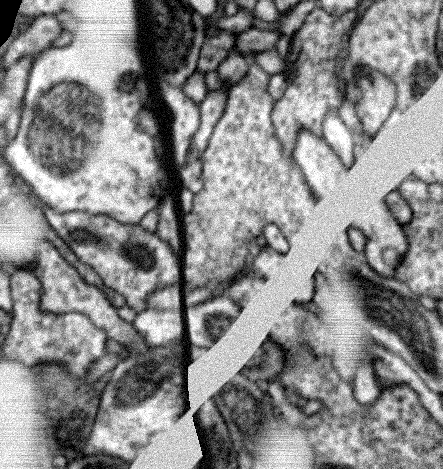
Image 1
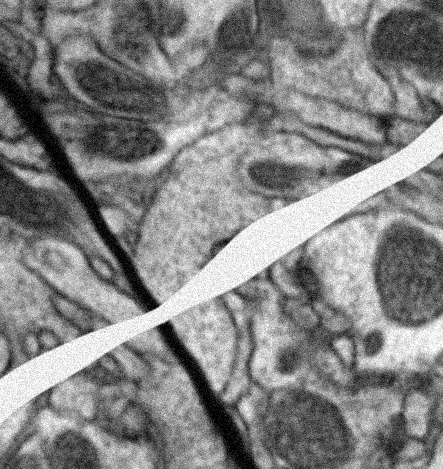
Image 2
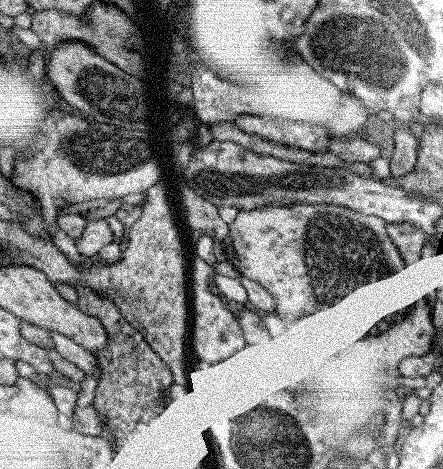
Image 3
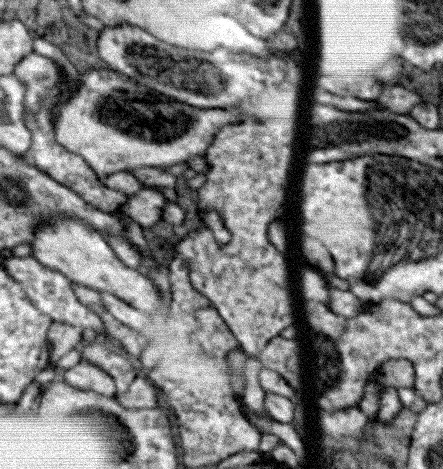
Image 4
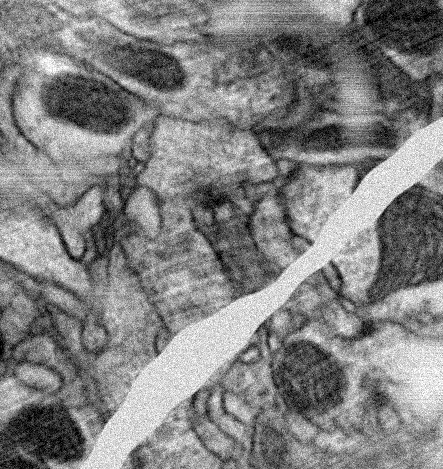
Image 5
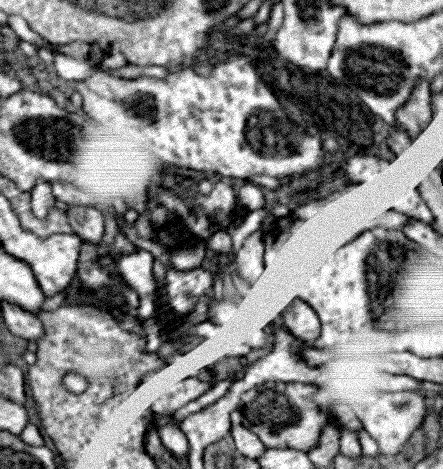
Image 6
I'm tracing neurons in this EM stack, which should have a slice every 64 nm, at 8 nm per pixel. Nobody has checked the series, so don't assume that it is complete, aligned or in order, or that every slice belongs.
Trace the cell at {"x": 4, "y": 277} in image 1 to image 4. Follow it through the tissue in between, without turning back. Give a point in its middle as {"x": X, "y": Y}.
{"x": 389, "y": 74}

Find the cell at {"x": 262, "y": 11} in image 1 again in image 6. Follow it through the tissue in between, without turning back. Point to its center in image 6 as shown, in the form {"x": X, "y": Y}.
{"x": 171, "y": 436}

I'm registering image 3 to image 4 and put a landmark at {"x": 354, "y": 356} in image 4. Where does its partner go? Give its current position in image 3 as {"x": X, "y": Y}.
{"x": 314, "y": 431}

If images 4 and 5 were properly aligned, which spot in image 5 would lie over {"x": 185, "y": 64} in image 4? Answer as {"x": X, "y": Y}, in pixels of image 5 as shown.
{"x": 143, "y": 56}

